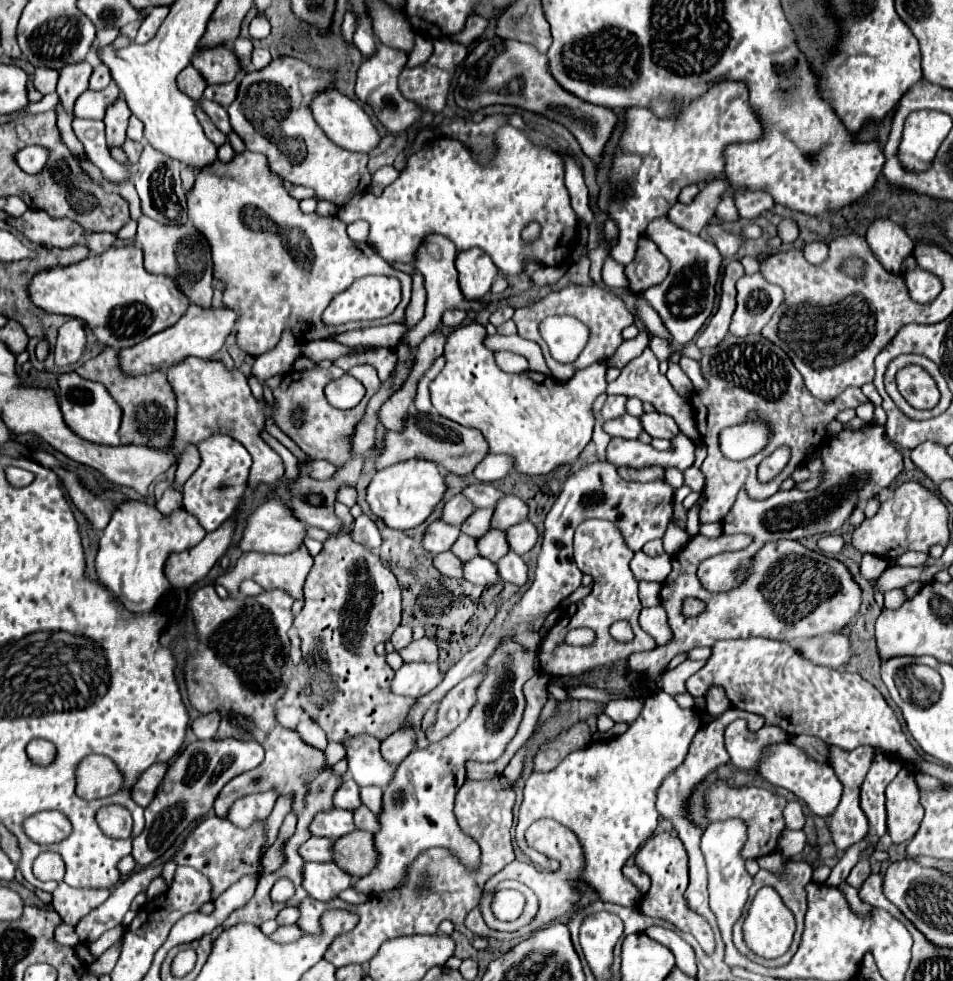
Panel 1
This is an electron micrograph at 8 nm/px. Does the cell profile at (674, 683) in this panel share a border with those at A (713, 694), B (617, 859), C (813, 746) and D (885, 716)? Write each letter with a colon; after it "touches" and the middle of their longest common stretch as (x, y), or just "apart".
A: apart
B: touches (668, 693)
C: apart
D: touches (692, 675)

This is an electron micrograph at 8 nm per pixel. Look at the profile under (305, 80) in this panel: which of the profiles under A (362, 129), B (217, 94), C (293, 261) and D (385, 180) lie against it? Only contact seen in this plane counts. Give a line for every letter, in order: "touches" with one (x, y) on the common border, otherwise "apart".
A: touches (323, 130)
B: touches (236, 95)
C: touches (267, 163)
D: touches (370, 182)

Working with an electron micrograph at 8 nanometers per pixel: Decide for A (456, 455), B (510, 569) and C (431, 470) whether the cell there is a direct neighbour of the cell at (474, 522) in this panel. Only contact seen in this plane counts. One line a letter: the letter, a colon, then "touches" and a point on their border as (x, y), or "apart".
A: apart
B: apart
C: apart

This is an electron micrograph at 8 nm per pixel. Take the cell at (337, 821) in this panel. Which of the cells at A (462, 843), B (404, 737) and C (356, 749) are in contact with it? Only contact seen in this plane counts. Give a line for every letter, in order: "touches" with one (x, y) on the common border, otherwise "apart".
A: apart
B: apart
C: apart

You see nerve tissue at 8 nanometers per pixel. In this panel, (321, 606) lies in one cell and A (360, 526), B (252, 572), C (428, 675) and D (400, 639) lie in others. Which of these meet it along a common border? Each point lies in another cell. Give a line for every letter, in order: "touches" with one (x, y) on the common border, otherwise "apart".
A: touches (361, 544)
B: touches (306, 577)
C: touches (396, 693)
D: touches (393, 631)

